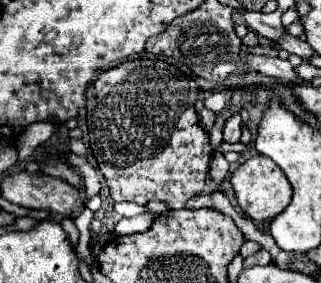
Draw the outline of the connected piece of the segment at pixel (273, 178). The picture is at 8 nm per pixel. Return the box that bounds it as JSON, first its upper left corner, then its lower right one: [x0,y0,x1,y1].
[232,154,292,220]

